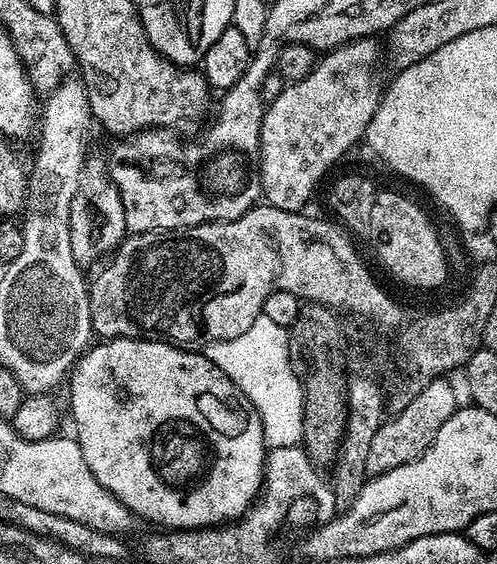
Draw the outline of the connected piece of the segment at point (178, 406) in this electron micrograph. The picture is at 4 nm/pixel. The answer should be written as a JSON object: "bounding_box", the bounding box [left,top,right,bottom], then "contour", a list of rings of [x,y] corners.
{"bounding_box":[67,340,267,530],"contour":[[[105,340],[101,344],[95,345],[94,348],[92,345],[87,354],[74,363],[77,365],[72,365],[71,375],[67,380],[69,404],[73,407],[73,424],[77,427],[75,439],[83,450],[83,458],[90,467],[91,474],[136,516],[141,516],[145,522],[154,520],[157,524],[166,524],[164,527],[169,530],[208,530],[240,520],[261,491],[267,445],[261,421],[251,414],[250,409],[239,399],[233,381],[228,380],[200,351],[178,348],[176,344],[162,344],[159,340]]]}

